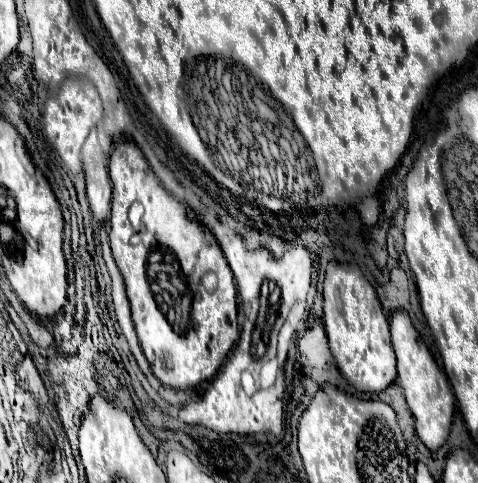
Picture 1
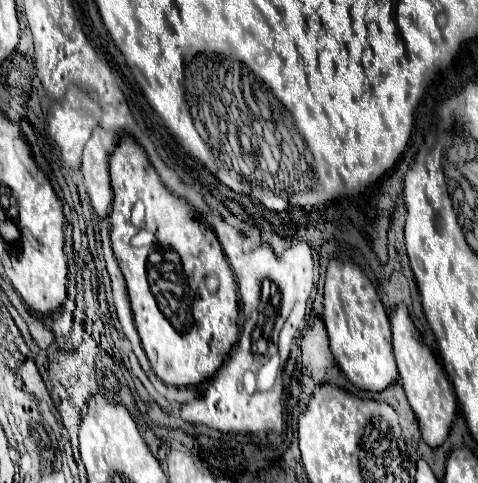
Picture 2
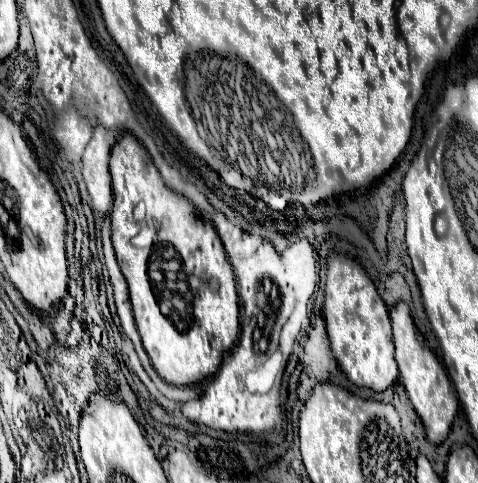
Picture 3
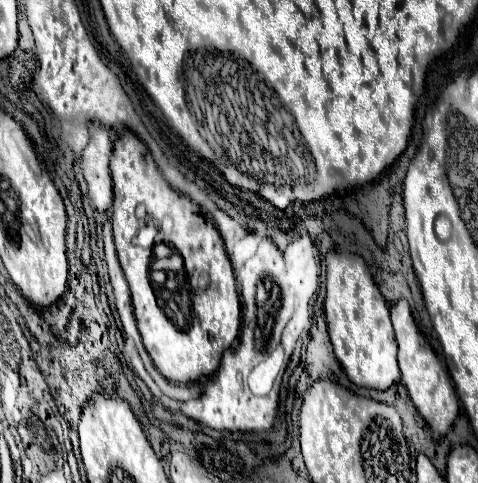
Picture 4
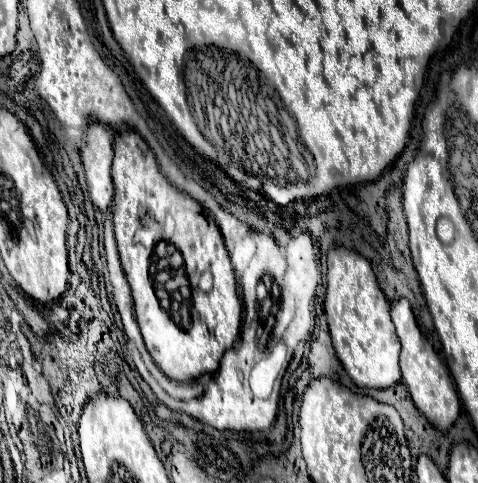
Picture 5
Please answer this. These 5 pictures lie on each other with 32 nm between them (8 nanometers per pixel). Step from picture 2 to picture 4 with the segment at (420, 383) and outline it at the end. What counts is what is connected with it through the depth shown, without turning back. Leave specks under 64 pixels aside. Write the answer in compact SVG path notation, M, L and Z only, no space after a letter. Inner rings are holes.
M402 298L396 304L392 304L390 310L392 310L392 324L394 324L398 348L400 348L398 350L398 364L402 370L402 384L408 388L408 394L410 394L416 410L420 412L420 416L432 428L434 438L440 438L450 430L450 426L454 424L458 410L460 410L460 402L458 402L456 390L452 386L452 378L448 376L446 366L438 360L434 350L430 346L420 344L420 332L418 332L414 318L412 318L408 302Z

